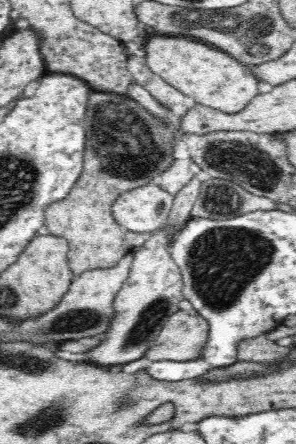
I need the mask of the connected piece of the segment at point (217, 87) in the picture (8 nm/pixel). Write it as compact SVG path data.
M150 33L146 38L143 53L150 70L198 105L234 115L246 109L260 94L259 80L252 74L250 65L234 59L212 45L196 39L161 36L156 33Z

